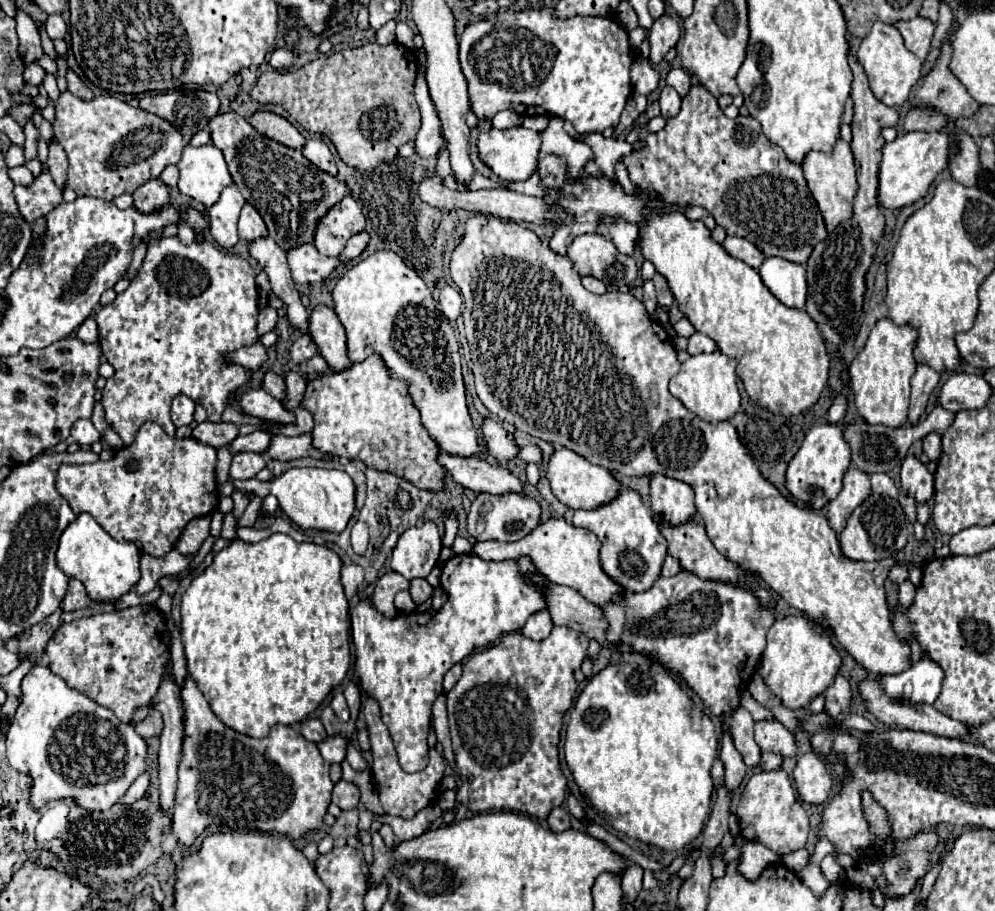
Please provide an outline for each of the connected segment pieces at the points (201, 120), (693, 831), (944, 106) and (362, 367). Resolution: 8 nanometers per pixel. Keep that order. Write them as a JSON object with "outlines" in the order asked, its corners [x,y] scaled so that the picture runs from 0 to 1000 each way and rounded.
{"outlines":[[[[175,99],[143,105],[141,119],[169,132],[189,158],[197,145],[209,141],[209,132],[219,125],[221,110],[205,99]]],[[[641,722],[641,724],[633,724],[633,727],[613,727],[609,733],[605,733],[601,740],[597,740],[595,744],[591,744],[591,751],[587,753],[587,757],[583,760],[583,764],[579,766],[575,782],[573,782],[573,793],[569,799],[569,814],[567,814],[567,830],[569,830],[569,839],[577,852],[579,863],[583,865],[583,869],[593,878],[593,883],[615,898],[615,908],[621,912],[627,913],[634,920],[641,920],[645,924],[651,924],[655,929],[661,929],[665,933],[685,933],[687,929],[691,929],[708,909],[710,896],[714,891],[714,874],[718,867],[716,861],[716,852],[714,852],[714,843],[716,836],[720,834],[720,823],[722,823],[722,810],[720,810],[720,799],[716,795],[716,790],[708,790],[708,779],[706,775],[702,775],[695,764],[691,760],[687,760],[681,749],[663,731],[659,731],[657,727],[653,727],[651,722]]],[[[957,37],[953,42],[953,46],[947,50],[947,59],[941,68],[941,72],[937,75],[937,79],[927,86],[927,92],[921,97],[921,103],[917,108],[917,114],[921,116],[937,116],[949,125],[953,125],[953,130],[967,130],[967,127],[977,127],[983,119],[983,112],[971,101],[971,97],[965,92],[965,88],[961,88],[957,83],[957,79],[953,77],[953,66],[955,66],[955,44],[957,44]]],[[[370,391],[362,400],[354,400],[354,404],[342,408],[342,411],[332,411],[332,413],[322,413],[308,424],[306,432],[306,446],[316,454],[318,468],[314,472],[316,481],[316,492],[322,496],[346,503],[346,505],[364,505],[368,512],[394,518],[402,525],[408,525],[416,533],[424,538],[434,538],[442,540],[446,538],[446,514],[442,514],[442,507],[438,501],[442,498],[442,490],[434,479],[430,479],[428,470],[422,465],[422,450],[414,443],[414,435],[410,435],[410,419],[408,417],[398,417],[392,413],[390,404],[386,404],[386,395],[382,391]]]]}

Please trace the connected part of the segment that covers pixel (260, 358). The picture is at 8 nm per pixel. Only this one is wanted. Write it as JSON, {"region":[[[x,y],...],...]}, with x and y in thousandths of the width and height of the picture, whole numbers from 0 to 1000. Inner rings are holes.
{"region":[[[257,375],[249,382],[241,382],[239,386],[229,389],[227,395],[235,400],[243,400],[245,404],[251,404],[251,406],[259,406],[269,395],[269,384],[263,375]]]}

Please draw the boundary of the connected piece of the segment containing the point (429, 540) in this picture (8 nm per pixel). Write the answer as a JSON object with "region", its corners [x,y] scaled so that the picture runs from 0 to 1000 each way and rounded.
{"region":[[[436,573],[410,580],[394,608],[394,626],[410,637],[428,634],[438,621],[444,604],[444,591]]]}

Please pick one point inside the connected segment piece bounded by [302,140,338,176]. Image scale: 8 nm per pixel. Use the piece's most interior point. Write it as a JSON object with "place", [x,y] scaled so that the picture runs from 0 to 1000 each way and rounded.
{"place":[318,166]}

